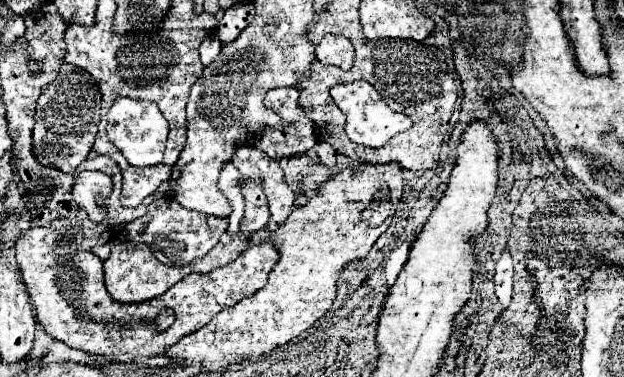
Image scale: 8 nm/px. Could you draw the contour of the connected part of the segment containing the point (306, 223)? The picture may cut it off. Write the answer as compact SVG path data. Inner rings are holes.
M357 163L319 185L307 203L295 205L285 223L275 231L267 229L267 241L271 241L279 253L279 261L267 279L269 291L273 291L273 299L281 303L281 311L293 315L293 319L301 323L301 331L309 329L331 309L341 269L347 263L361 259L355 251L353 227L361 227L363 211L369 211L367 215L371 215L371 209L391 209L389 219L383 223L389 225L401 199L403 175L399 163Z

